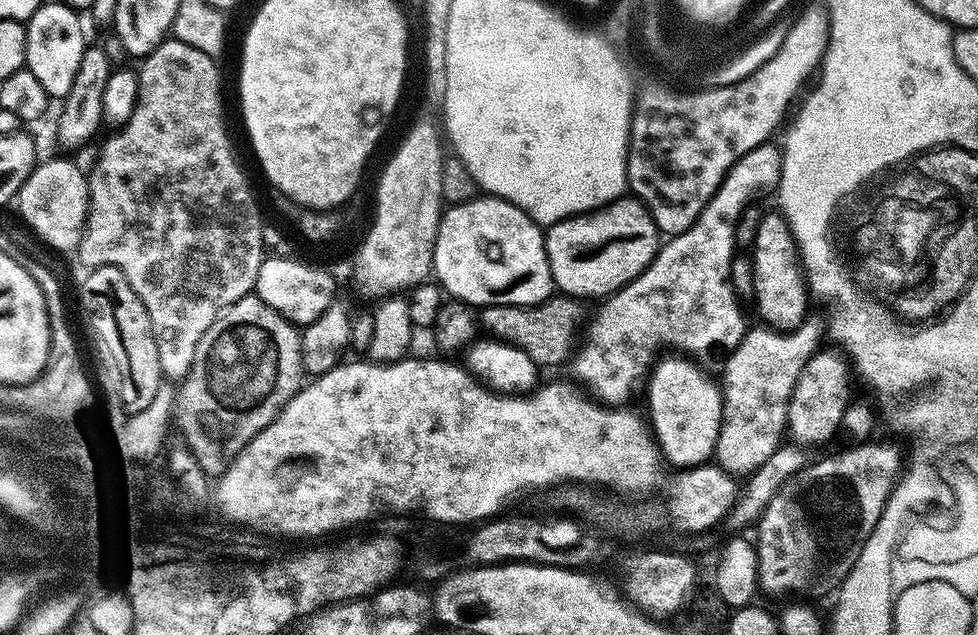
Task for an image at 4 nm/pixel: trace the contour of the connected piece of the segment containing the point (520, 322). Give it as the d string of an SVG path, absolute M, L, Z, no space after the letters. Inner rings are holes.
M553 294L540 304L531 304L528 308L522 306L506 306L505 304L489 304L479 313L478 320L489 337L497 340L505 340L507 344L513 344L518 350L530 354L530 358L537 364L552 368L555 364L564 364L573 359L577 351L576 335L580 332L580 323L584 320L584 312L580 309L581 301L563 294Z

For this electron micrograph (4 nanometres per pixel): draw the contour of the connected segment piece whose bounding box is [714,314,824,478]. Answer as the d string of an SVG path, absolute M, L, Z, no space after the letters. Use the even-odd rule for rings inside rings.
M815 314L809 315L790 332L759 327L745 331L743 342L728 356L722 368L723 421L720 423L714 460L736 478L757 472L766 458L780 448L787 431L794 385L802 366L806 366L808 359L821 347L820 339L824 336L824 324Z

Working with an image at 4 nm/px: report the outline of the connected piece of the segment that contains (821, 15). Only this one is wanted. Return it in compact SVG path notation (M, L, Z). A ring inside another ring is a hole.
M823 7L808 8L795 19L790 34L787 34L778 52L752 76L742 78L733 85L722 86L707 96L663 99L656 94L648 104L648 116L633 115L628 150L628 187L631 195L647 208L661 233L674 237L695 224L698 214L702 214L710 198L714 198L714 194L720 189L720 183L740 161L742 154L750 154L754 146L767 144L773 139L776 127L780 123L783 125L789 115L788 107L791 106L792 99L801 95L800 87L807 82L808 75L812 71L813 75L823 65L828 49L827 11Z

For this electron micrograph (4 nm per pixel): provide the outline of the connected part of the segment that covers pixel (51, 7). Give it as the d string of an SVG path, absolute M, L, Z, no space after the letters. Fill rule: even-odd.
M45 2L36 13L26 21L26 67L42 82L49 97L63 98L68 95L70 86L74 86L74 74L82 62L86 47L84 24L80 21L81 13L69 8L67 3L52 4Z

